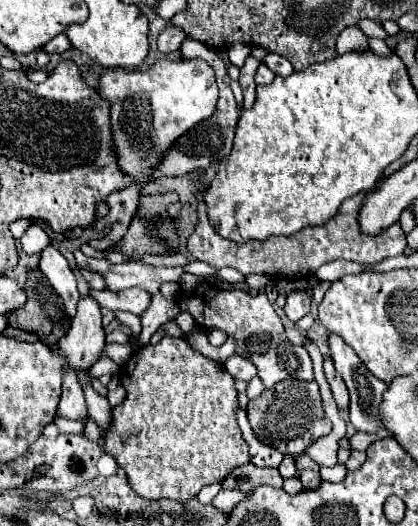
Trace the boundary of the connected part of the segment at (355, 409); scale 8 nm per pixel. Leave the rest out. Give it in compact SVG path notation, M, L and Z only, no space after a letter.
M329 333L329 353L331 359L335 363L337 373L343 377L343 381L347 383L349 395L351 395L351 405L349 405L349 419L355 425L357 431L379 431L383 429L381 419L379 419L379 401L383 397L383 391L387 389L387 383L383 383L381 379L377 379L375 375L371 375L371 371L367 371L367 367L363 367L363 361L355 355L355 351L351 347L347 347L347 343L343 343L343 339L339 339L339 335Z

